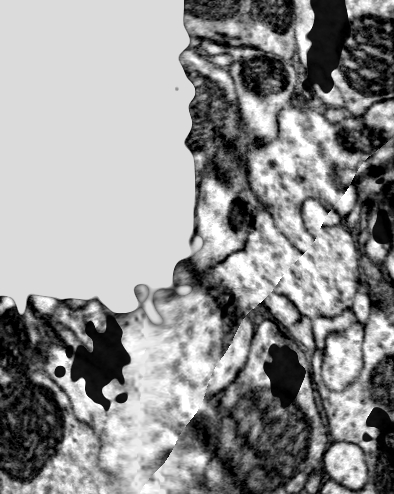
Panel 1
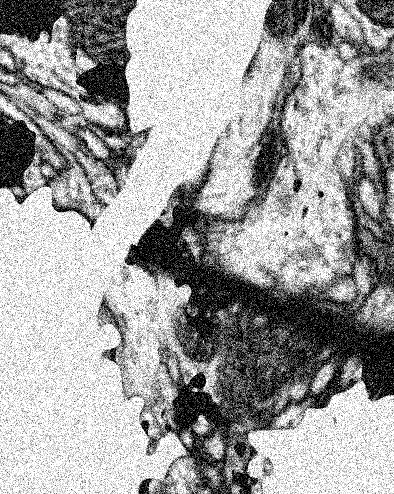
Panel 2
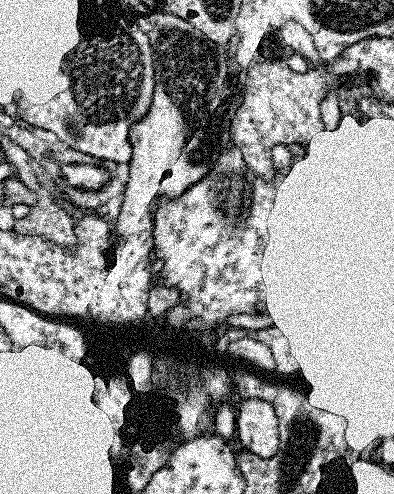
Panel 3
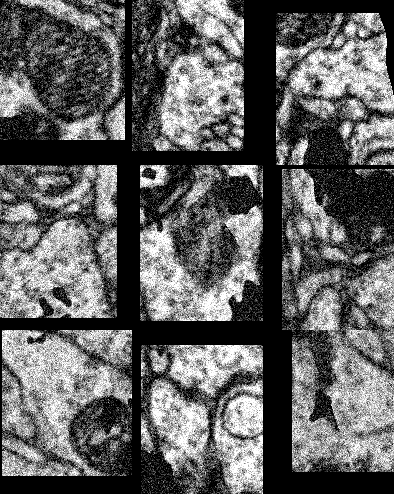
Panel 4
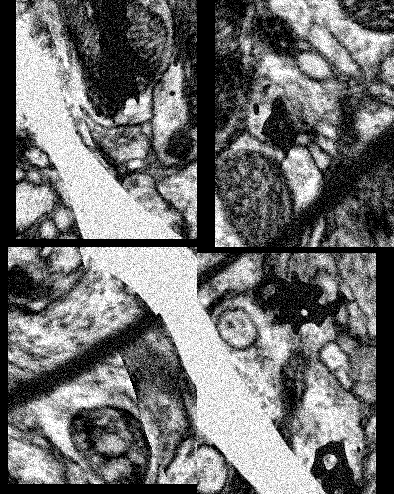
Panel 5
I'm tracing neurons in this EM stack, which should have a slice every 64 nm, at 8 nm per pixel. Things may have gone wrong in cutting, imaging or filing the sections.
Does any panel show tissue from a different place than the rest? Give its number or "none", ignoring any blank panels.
none

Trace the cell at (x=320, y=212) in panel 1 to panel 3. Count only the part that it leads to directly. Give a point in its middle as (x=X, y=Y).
(x=282, y=158)

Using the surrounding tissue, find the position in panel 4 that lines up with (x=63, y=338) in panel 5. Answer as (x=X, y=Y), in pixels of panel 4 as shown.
(x=22, y=282)

